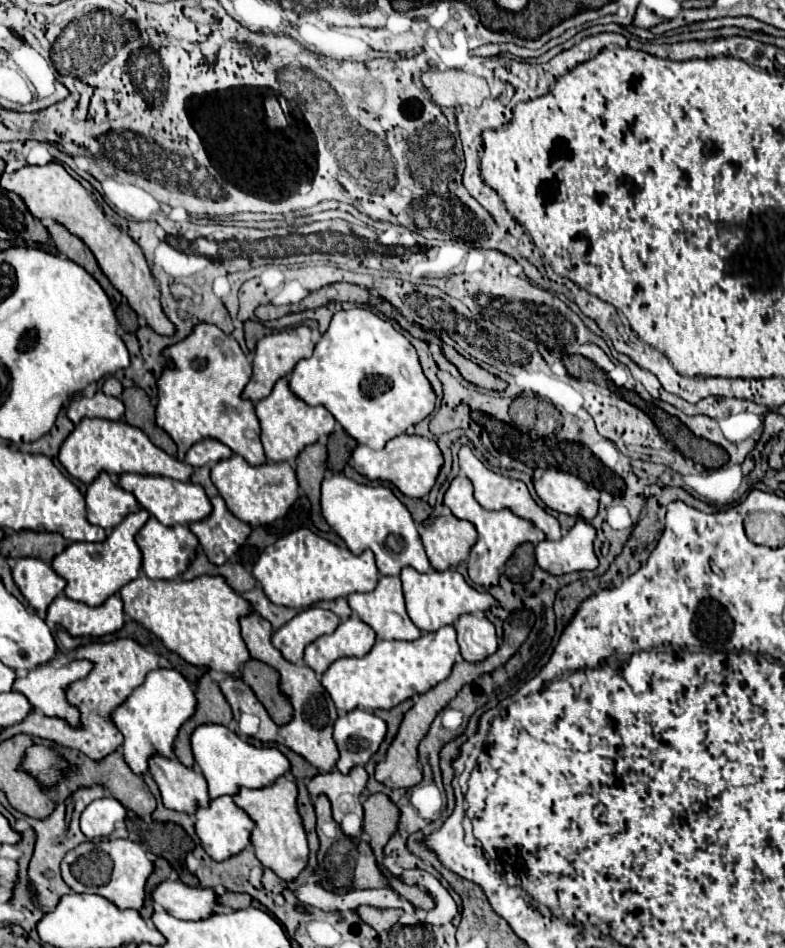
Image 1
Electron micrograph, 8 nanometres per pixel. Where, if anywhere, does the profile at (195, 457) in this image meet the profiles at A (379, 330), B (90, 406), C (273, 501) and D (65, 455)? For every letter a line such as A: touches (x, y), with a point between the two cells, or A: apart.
A: apart
B: apart
C: touches (221, 460)
D: touches (190, 465)

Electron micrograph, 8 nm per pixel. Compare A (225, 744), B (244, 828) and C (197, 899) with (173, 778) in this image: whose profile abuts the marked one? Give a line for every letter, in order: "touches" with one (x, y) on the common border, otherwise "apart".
A: touches (205, 780)
B: touches (201, 805)
C: apart

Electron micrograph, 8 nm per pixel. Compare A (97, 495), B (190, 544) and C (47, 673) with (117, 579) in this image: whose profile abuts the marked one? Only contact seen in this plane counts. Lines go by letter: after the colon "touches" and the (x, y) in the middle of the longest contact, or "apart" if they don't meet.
A: touches (123, 518)
B: touches (137, 543)
C: apart

